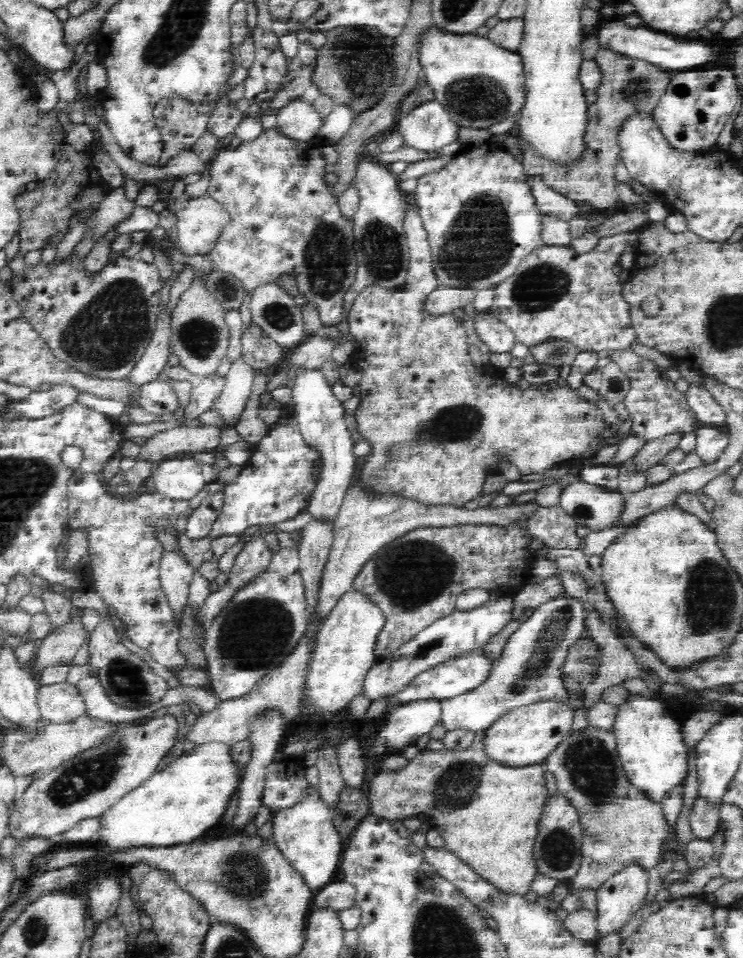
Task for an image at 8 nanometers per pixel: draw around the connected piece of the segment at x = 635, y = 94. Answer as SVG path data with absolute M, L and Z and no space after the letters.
M608 48L598 50L594 60L601 67L603 80L602 85L594 91L596 102L589 106L589 124L586 125L586 136L584 136L586 139L584 158L578 164L561 166L539 158L527 146L527 142L523 142L519 137L518 139L524 147L522 164L526 175L538 176L543 184L575 202L578 208L582 204L590 204L592 209L604 210L620 206L615 179L616 164L620 161L617 134L632 114L653 114L660 97L667 90L672 74L660 71L644 60L635 60Z

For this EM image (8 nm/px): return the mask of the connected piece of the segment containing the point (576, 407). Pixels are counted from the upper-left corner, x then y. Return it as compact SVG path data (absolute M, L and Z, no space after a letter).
M411 195L403 196L403 223L406 233L406 242L410 249L410 272L406 278L406 286L396 289L378 288L377 285L365 286L354 300L350 312L347 314L350 324L350 333L354 336L355 353L351 355L350 360L356 369L362 373L360 380L360 404L355 410L356 423L358 423L357 431L362 439L370 442L370 453L360 462L361 467L358 469L358 481L360 485L364 485L366 489L374 491L374 493L398 493L406 498L421 502L428 507L452 504L456 507L464 507L473 505L480 494L484 493L483 485L488 474L496 470L498 464L498 456L504 456L503 460L512 462L520 470L520 474L540 474L544 470L550 470L552 467L567 465L571 460L583 461L592 459L606 446L616 446L622 442L622 430L620 428L612 428L610 422L606 422L602 410L584 400L578 395L576 389L570 388L563 384L560 388L549 390L545 386L539 386L536 390L527 388L519 389L516 385L510 384L503 378L503 370L497 367L487 368L485 372L480 367L474 365L469 355L469 345L467 341L467 332L460 322L452 314L444 314L444 316L428 316L421 312L421 306L426 297L436 289L437 282L433 273L433 264L431 257L431 246L427 239L427 232L422 224L422 219L418 209L413 202Z

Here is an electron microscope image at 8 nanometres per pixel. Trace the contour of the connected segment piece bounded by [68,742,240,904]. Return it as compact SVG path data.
M217 742L196 746L164 769L154 771L148 780L127 792L116 804L97 816L97 829L83 846L95 849L99 855L95 860L80 864L85 865L83 875L68 891L87 904L90 892L104 876L125 869L124 864L116 864L108 856L128 852L130 848L166 848L206 835L220 823L239 782L240 774L233 767L229 746Z

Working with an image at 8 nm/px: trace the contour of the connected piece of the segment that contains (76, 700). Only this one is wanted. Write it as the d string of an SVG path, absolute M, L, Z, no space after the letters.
M67 682L39 687L36 700L43 723L69 723L85 712L82 695Z

